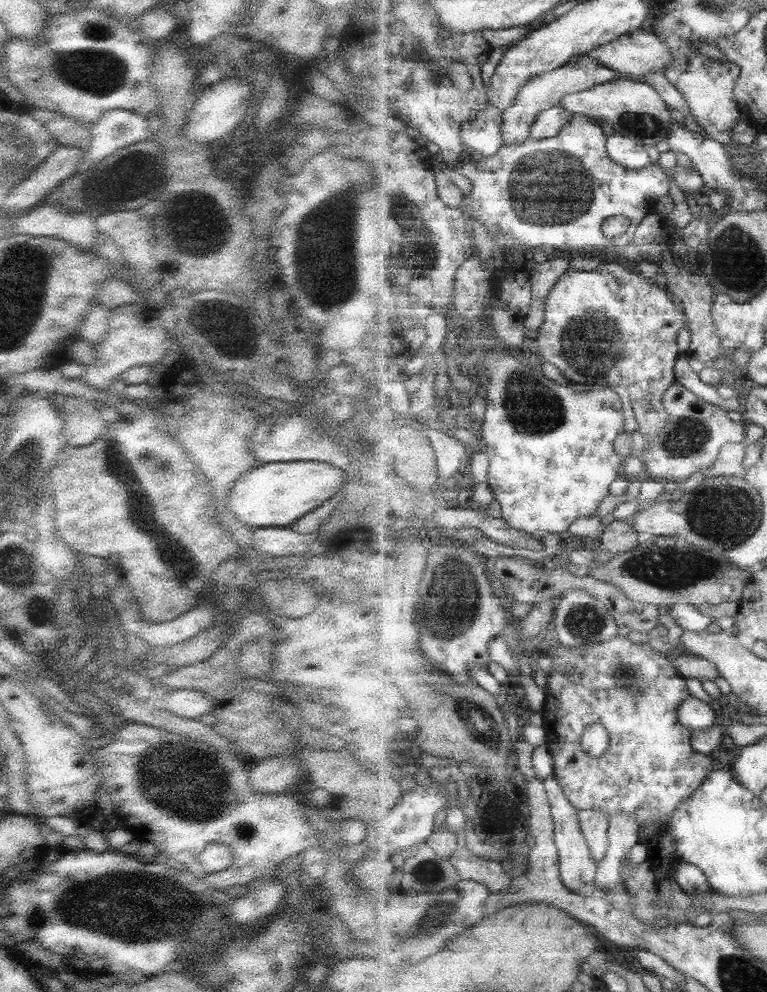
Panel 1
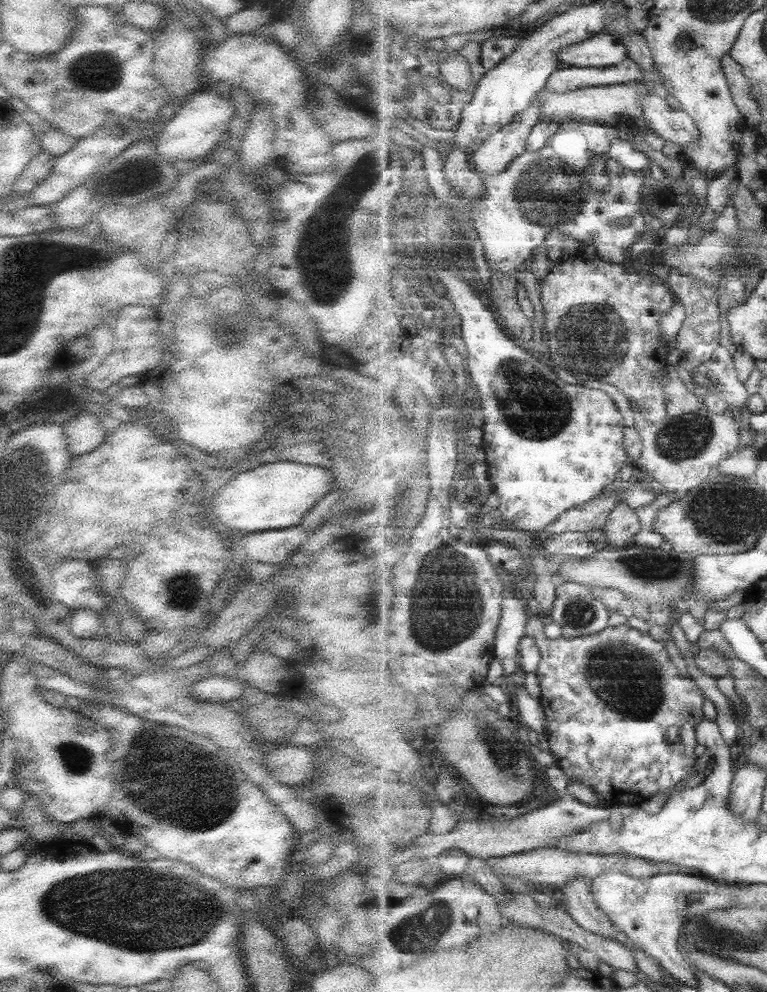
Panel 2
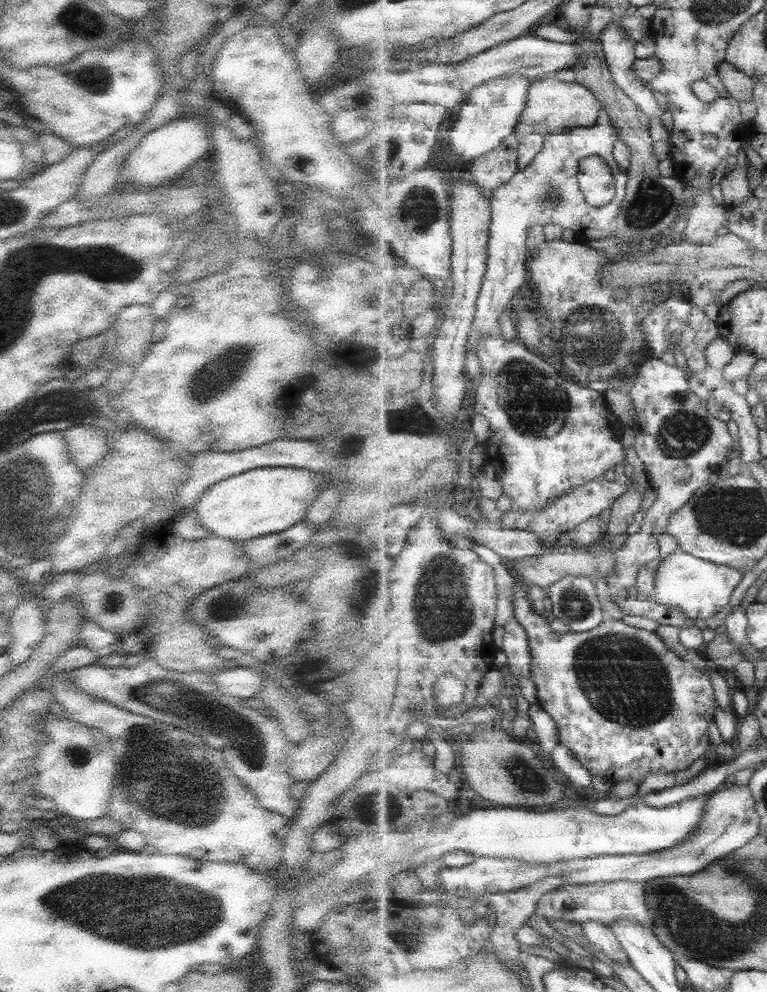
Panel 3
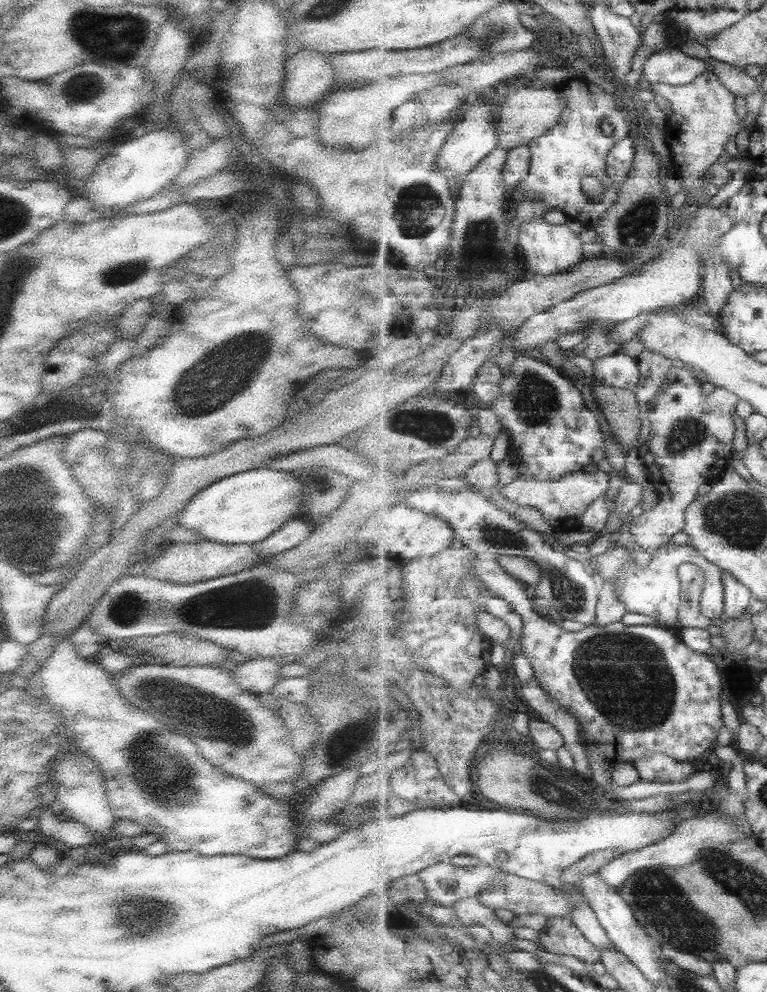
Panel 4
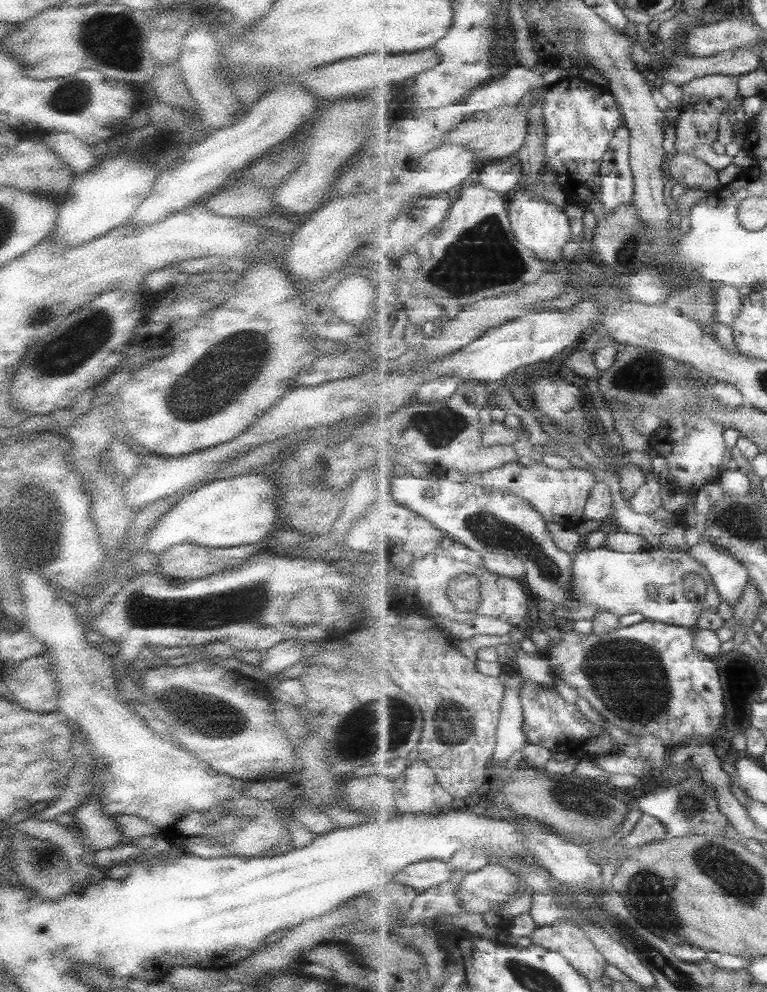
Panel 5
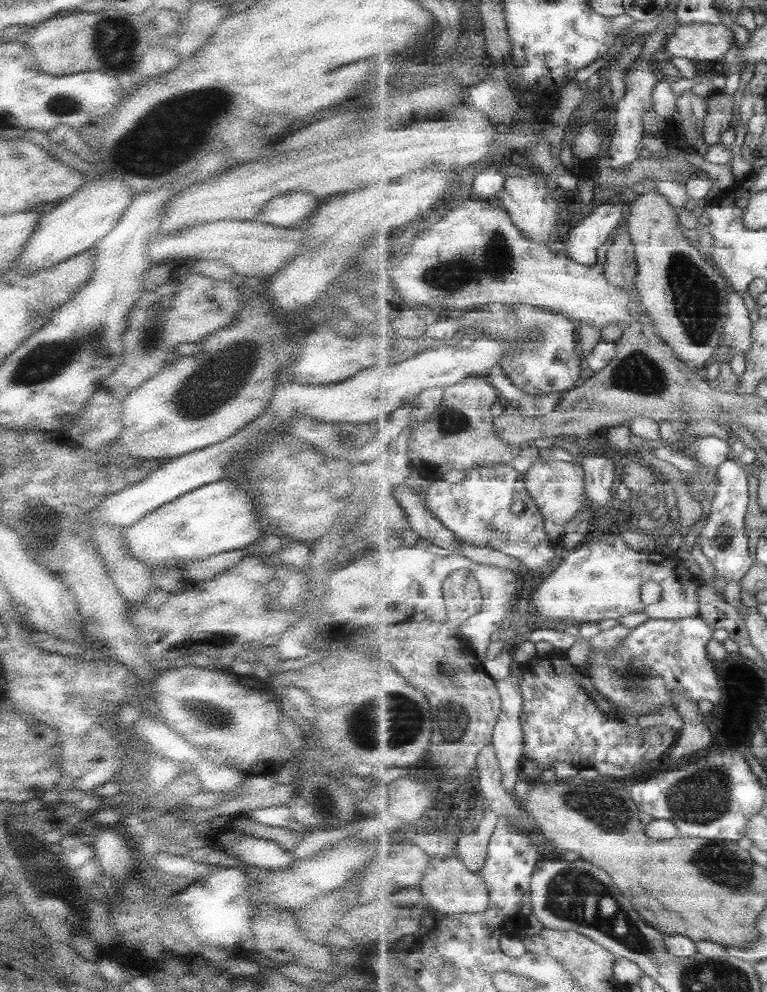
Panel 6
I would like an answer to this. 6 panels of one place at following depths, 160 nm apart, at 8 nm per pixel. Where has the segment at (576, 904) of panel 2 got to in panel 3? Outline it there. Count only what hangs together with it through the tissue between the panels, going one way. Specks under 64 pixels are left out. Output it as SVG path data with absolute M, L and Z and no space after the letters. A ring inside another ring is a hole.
M587 920L582 923L583 936L585 936L588 944L597 952L605 954L609 960L617 962L617 964L629 964L629 958L621 948L621 942L617 940L618 936L611 930L611 927L595 922L595 920Z

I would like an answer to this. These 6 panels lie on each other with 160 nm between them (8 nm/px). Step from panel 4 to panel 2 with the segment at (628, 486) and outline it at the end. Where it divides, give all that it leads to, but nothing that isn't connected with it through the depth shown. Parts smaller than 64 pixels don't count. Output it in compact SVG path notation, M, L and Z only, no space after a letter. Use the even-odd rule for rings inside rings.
M619 502L610 514L603 531L606 543L611 549L620 549L633 543L633 539L643 532L635 508L625 502Z

